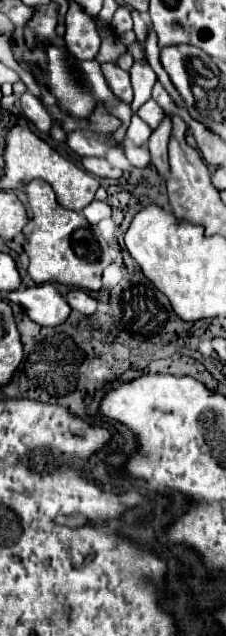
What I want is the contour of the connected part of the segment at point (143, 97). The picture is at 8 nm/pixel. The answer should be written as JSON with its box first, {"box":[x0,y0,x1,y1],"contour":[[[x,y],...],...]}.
{"box":[130,62,156,112],"contour":[[[134,62],[130,68],[130,81],[134,90],[134,100],[130,102],[130,108],[136,112],[146,100],[152,98],[152,88],[156,82],[154,70],[148,66],[148,62]]]}

